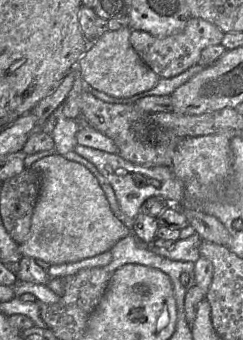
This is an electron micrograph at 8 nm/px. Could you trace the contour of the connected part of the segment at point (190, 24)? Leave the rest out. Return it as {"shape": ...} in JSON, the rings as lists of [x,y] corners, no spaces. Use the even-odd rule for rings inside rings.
{"shape":[[[190,17],[181,32],[164,38],[154,37],[144,31],[132,30],[130,43],[143,62],[160,78],[172,78],[196,65],[201,51],[206,47],[220,44],[224,34],[214,24],[201,18]]]}

